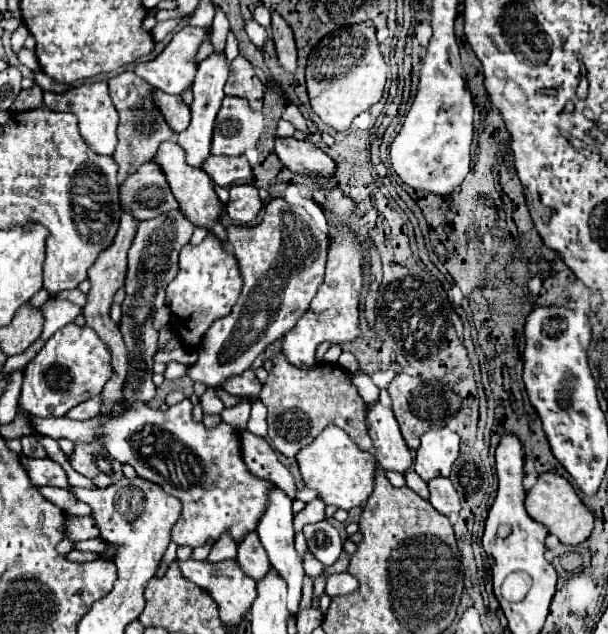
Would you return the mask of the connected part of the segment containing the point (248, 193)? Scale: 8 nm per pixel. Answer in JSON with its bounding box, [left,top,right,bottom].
[226,185,262,223]

